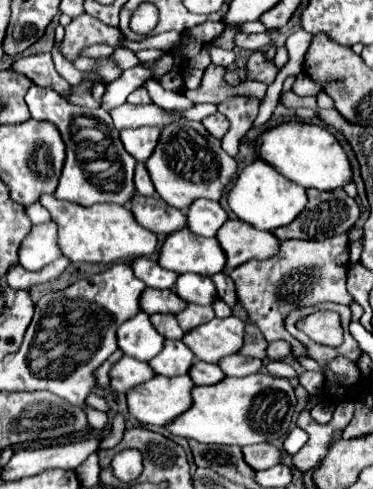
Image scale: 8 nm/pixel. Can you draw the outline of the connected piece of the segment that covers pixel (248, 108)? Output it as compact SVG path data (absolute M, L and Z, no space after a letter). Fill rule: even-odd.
M235 96L235 98L229 98L229 100L221 102L217 108L218 112L225 114L230 124L228 132L221 138L223 150L229 156L237 156L243 136L247 134L247 130L251 128L253 120L257 118L259 100L257 98Z

